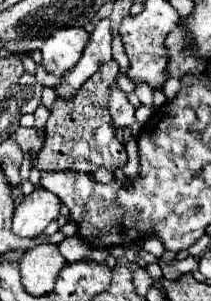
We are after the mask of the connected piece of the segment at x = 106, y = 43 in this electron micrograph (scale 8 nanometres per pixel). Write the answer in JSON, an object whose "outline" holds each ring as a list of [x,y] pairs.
{"outline":[[[104,17],[98,21],[96,29],[90,33],[90,41],[82,53],[82,59],[78,61],[78,65],[66,73],[62,77],[62,85],[56,87],[56,93],[58,97],[74,97],[76,91],[80,89],[80,85],[92,77],[98,67],[106,61],[112,59],[112,27],[110,27],[110,17]]]}

